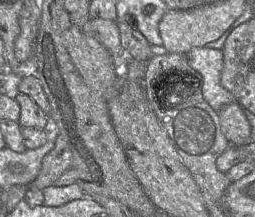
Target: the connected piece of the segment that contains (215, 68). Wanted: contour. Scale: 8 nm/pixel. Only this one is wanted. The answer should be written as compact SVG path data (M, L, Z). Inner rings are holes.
M206 47L194 48L187 54L189 65L201 75L201 89L205 101L217 113L236 97L221 85L223 51Z

